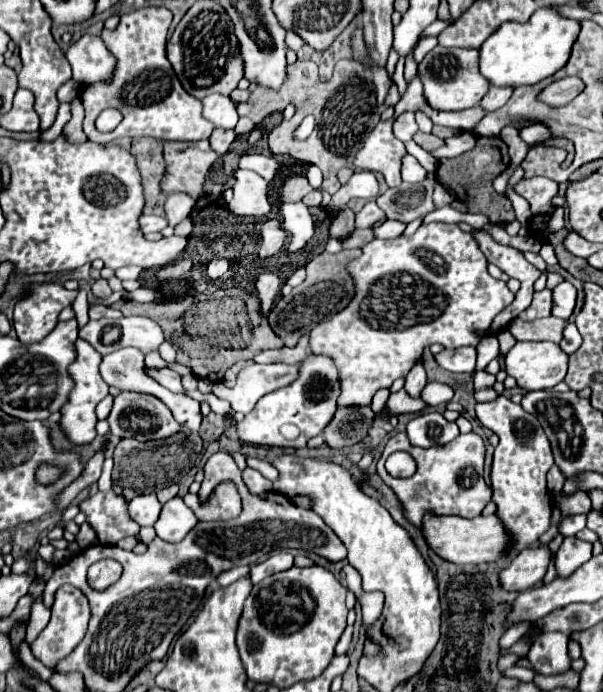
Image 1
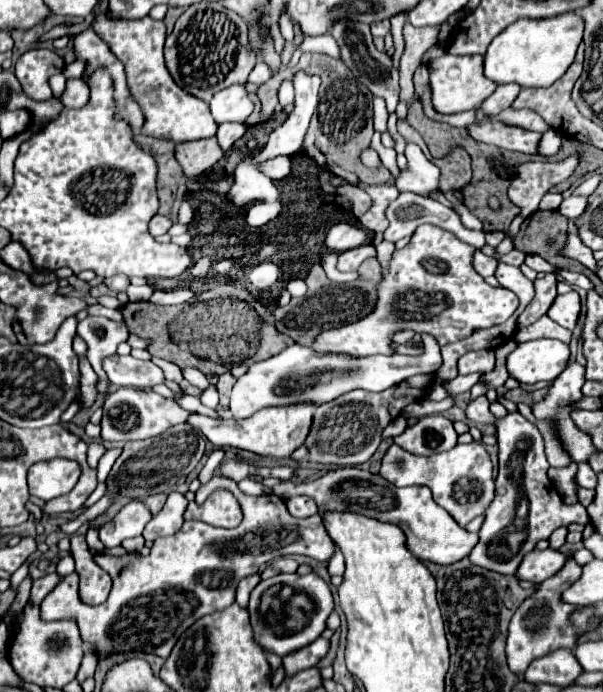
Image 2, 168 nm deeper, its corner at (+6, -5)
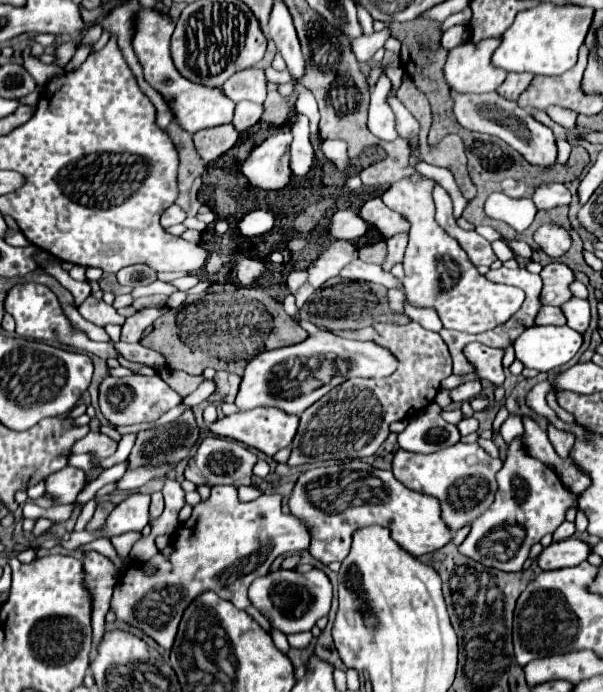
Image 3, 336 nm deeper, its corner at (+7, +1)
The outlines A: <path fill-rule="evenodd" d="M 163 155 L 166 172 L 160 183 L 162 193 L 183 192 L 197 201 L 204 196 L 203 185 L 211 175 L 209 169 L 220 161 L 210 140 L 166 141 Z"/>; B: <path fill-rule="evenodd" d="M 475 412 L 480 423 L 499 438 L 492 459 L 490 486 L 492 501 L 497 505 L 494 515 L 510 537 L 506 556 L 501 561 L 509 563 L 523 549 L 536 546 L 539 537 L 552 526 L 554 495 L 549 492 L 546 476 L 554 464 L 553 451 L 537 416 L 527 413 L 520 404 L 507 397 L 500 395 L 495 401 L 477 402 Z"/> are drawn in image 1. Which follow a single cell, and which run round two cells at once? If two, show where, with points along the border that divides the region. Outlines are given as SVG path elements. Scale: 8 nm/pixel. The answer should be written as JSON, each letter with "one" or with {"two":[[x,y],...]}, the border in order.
{"A":"one","B":"one"}

